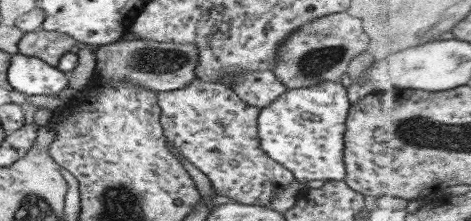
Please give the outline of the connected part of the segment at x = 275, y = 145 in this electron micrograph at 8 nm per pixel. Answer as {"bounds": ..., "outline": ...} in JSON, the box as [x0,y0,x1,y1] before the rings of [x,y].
{"bounds":[257,83,349,186],"outline":[[[317,83],[309,87],[286,89],[257,114],[259,147],[274,162],[289,170],[295,181],[303,186],[313,180],[343,180],[343,134],[349,106],[346,87],[340,83]]]}

